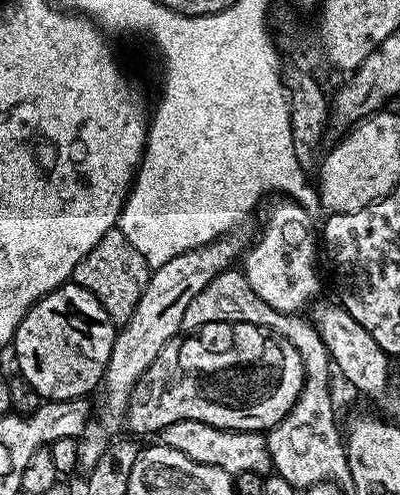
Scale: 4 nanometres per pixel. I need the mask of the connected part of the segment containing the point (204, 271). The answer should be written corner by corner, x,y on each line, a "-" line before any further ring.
232,232
201,248
181,252
181,256
175,256
169,260
169,264
161,264
152,269
149,284
145,284
145,292
141,300
137,300
133,316
124,326
118,327
112,355
101,383
102,392
107,393
103,406
113,417
124,417
127,401
139,377
151,367
153,360
164,357
163,349
170,344
171,337
183,330
183,317
185,308
189,308
189,300
193,300
193,296
197,296
197,292
201,292
209,280
232,269
234,262
231,261
244,253
245,242
243,246
237,235

